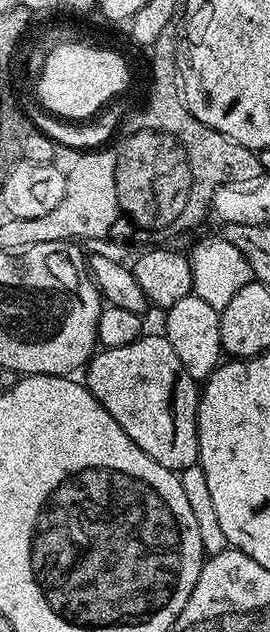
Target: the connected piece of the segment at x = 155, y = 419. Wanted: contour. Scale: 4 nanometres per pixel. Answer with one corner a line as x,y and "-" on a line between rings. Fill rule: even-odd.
164,335
137,337
124,347
95,352
85,366
84,384
124,427
128,439
160,467
181,471
198,464
198,398
199,382
180,375
182,368

